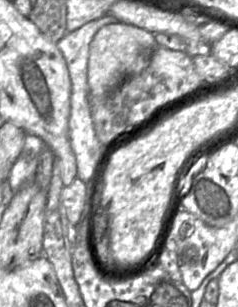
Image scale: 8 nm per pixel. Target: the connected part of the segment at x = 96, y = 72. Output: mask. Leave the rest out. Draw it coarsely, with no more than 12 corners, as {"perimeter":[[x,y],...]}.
{"perimeter":[[120,22],[90,46],[92,96],[108,96],[149,64],[154,33]]}

